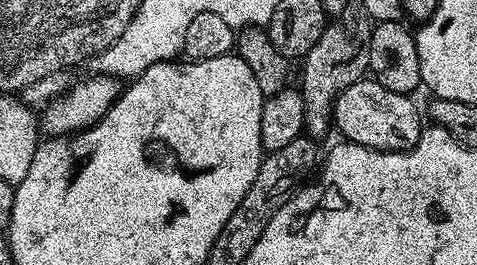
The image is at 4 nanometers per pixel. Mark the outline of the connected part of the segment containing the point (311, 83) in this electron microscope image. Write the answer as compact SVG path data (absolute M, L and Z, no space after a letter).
M341 23L326 24L323 35L315 47L303 58L305 70L301 73L301 98L305 108L305 133L310 138L318 139L331 129L333 105L337 97L351 83L362 80L369 68L369 54L364 48L361 49L353 42L353 37L344 29Z

